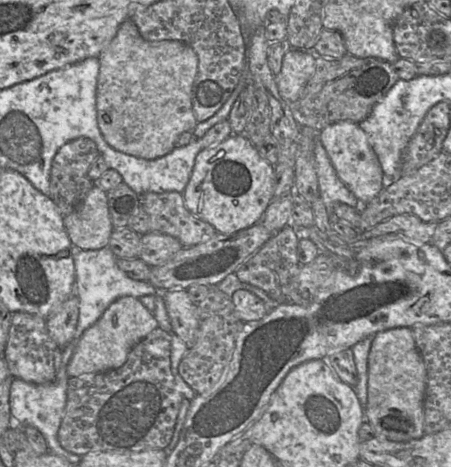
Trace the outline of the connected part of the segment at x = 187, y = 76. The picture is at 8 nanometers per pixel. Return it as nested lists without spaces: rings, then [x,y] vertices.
[[[126,20],[98,60],[97,123],[110,147],[135,157],[156,159],[178,147],[179,136],[195,128],[198,122],[192,108],[192,89],[198,72],[198,57],[190,46],[180,41],[148,42],[141,37],[136,25]]]

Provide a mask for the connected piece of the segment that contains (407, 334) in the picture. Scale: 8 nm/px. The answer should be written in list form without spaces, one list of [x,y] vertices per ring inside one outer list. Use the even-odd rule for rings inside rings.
[[[391,328],[373,335],[368,355],[368,395],[364,415],[376,437],[406,442],[425,435],[426,383],[426,367],[416,347],[411,328]]]

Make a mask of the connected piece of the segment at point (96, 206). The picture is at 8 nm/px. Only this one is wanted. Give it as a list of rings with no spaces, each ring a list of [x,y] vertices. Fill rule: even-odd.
[[[95,185],[76,206],[74,211],[63,218],[71,243],[76,249],[98,250],[108,247],[114,226],[108,209],[107,192]]]

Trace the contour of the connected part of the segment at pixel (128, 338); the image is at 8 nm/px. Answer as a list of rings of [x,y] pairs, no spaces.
[[[132,296],[118,298],[95,324],[84,331],[68,364],[68,377],[121,367],[133,346],[157,327],[159,326],[154,314],[138,298]]]

